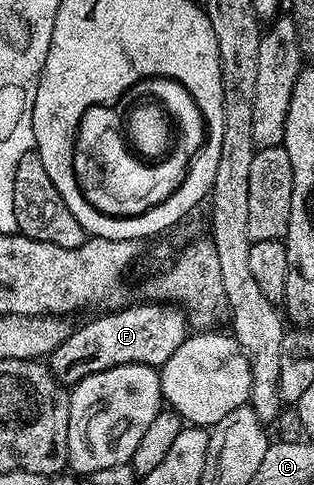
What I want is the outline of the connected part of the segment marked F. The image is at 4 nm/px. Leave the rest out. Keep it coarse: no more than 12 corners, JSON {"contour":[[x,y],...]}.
{"contour":[[144,301],[76,325],[49,355],[68,388],[121,364],[165,364],[189,336]]}

